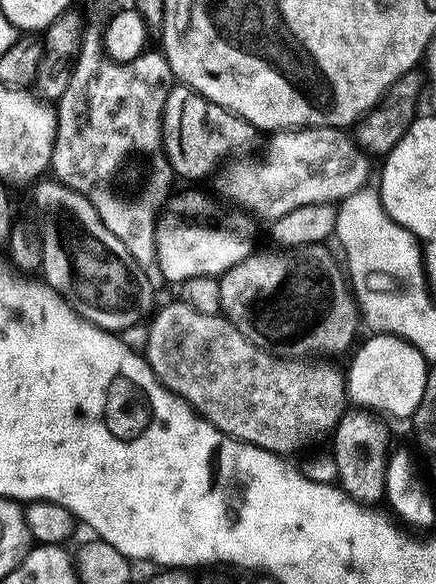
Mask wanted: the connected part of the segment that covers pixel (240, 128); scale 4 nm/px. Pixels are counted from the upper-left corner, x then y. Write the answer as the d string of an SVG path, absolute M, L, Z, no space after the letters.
M177 83L170 90L166 98L164 107L164 149L168 155L168 161L172 163L173 173L184 180L200 180L203 176L208 176L235 148L240 148L243 144L248 144L252 140L254 129L252 125L246 123L240 116L233 112L227 112L222 106L210 102L200 92L195 92L193 88L186 84Z

